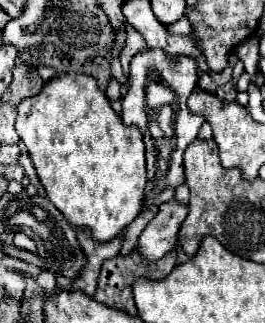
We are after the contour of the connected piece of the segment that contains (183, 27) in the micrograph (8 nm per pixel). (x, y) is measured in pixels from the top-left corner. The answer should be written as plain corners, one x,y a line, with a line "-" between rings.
183,16
181,20
177,20
177,22
173,22
173,24
169,26
169,32
171,32
171,34
185,34
185,36
189,36
189,34
193,34
193,26
191,26
189,18

